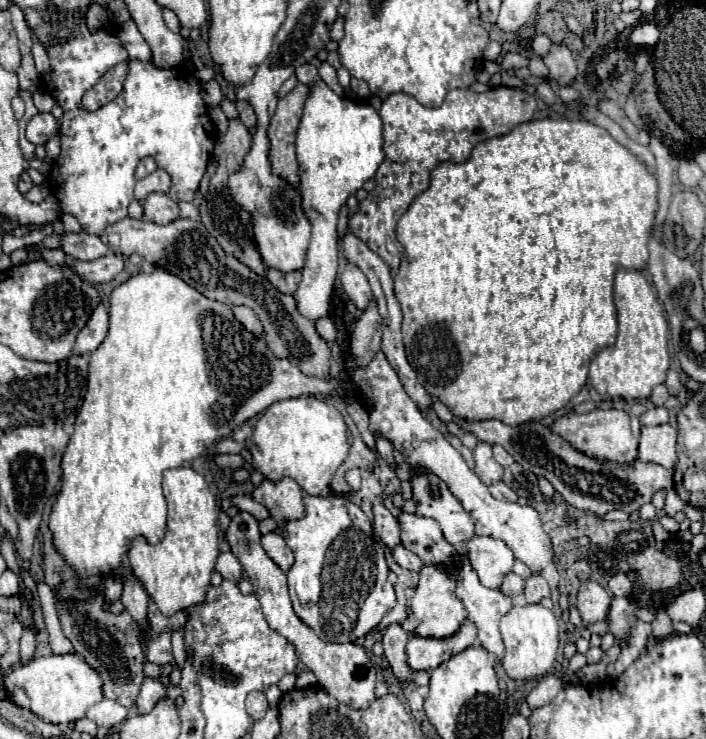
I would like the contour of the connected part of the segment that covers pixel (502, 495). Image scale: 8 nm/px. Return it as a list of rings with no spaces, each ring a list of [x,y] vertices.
[[[494,482],[494,484],[490,484],[488,486],[488,490],[490,490],[490,494],[494,496],[494,498],[498,498],[498,500],[510,500],[510,502],[516,502],[516,494],[514,494],[514,490],[512,488],[508,488],[504,482]]]

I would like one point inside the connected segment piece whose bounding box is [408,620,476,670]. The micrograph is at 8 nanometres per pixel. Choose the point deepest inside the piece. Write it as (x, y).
(423, 653)

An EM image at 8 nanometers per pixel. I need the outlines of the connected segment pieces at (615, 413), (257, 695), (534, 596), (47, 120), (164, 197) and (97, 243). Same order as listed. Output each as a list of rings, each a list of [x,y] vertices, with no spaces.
[[[592,410],[588,414],[564,414],[558,418],[550,430],[558,436],[562,436],[566,442],[572,444],[578,452],[596,458],[596,460],[608,460],[608,462],[620,462],[628,464],[638,458],[638,438],[632,434],[632,420],[624,410]]]
[[[250,692],[248,698],[246,698],[246,710],[248,714],[258,720],[264,716],[264,712],[268,710],[268,702],[266,702],[266,696],[262,692]]]
[[[532,574],[530,578],[526,578],[526,586],[524,586],[524,598],[526,598],[526,602],[536,604],[544,596],[550,596],[548,582],[542,576],[536,576],[536,574]]]
[[[36,114],[26,128],[26,138],[32,144],[44,144],[50,138],[54,138],[60,132],[60,120],[56,120],[52,114]]]
[[[152,194],[144,200],[144,218],[154,224],[170,224],[178,216],[178,204],[168,194]]]
[[[78,232],[78,234],[62,234],[62,250],[82,262],[98,260],[110,252],[110,248],[94,234]]]

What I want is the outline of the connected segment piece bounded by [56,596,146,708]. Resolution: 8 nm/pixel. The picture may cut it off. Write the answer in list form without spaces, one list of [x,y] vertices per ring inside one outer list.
[[[96,596],[80,604],[56,604],[62,630],[66,638],[74,644],[78,656],[82,656],[102,678],[102,694],[118,704],[130,708],[136,704],[138,690],[142,686],[144,674],[144,648],[138,638],[138,630],[132,628],[132,618],[128,612],[112,614],[102,608],[102,596]]]

